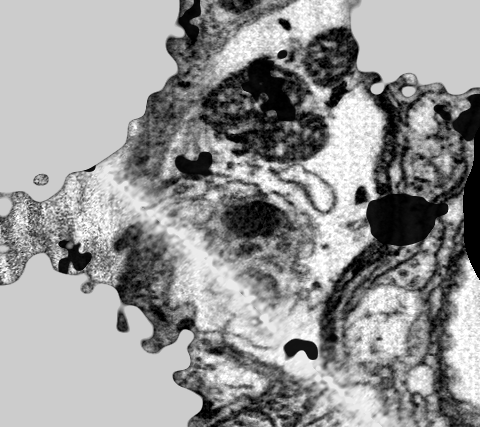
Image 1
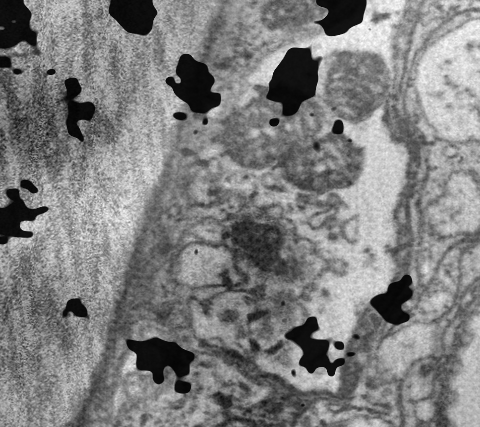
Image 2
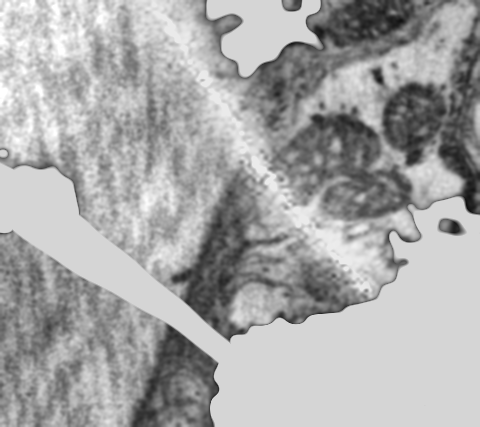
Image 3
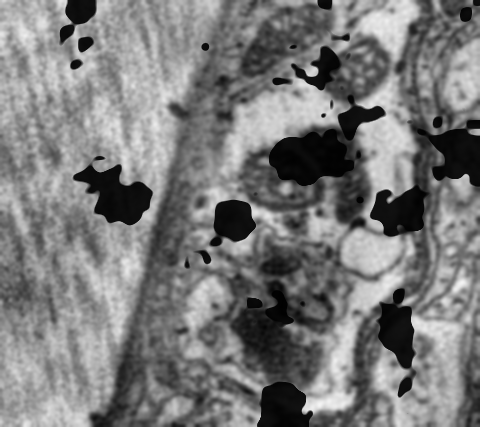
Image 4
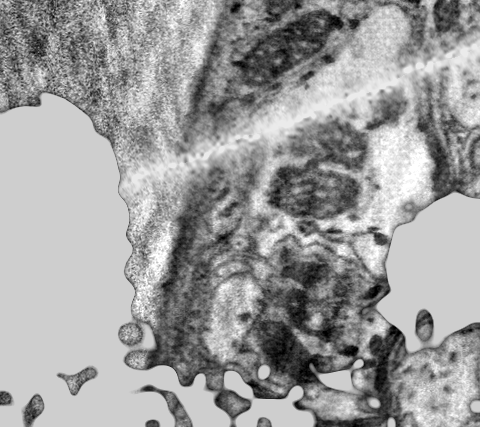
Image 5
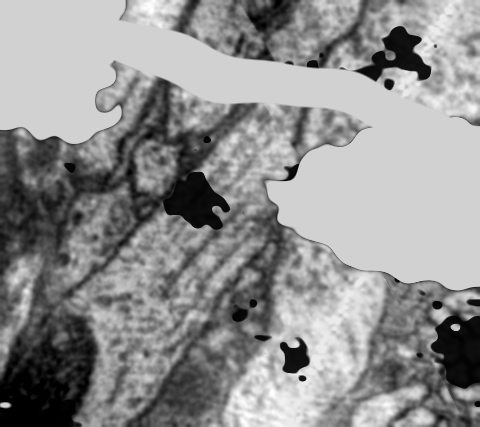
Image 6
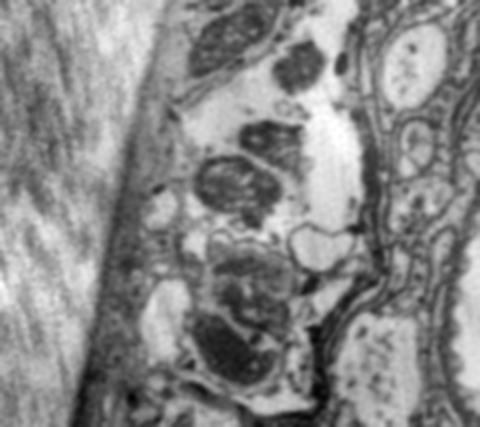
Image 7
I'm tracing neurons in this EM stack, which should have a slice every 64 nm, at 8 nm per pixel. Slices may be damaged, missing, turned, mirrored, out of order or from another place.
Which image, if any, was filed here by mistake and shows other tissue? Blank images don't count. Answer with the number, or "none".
6

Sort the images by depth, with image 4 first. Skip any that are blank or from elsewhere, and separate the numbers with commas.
4, 7, 5, 1, 3, 2

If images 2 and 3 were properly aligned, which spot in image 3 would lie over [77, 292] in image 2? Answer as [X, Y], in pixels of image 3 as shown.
[117, 346]

